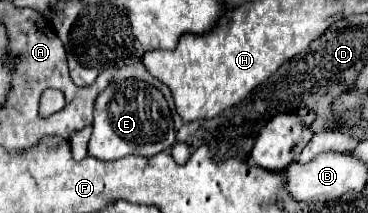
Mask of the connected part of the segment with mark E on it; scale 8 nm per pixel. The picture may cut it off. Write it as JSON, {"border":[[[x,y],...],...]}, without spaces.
{"border":[[[123,79],[113,81],[95,101],[95,119],[93,135],[89,141],[89,155],[101,161],[115,161],[127,155],[151,157],[175,143],[175,129],[169,105],[163,93],[141,81],[141,79]]]}

